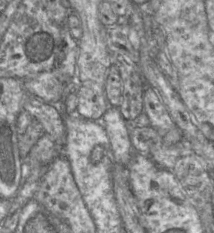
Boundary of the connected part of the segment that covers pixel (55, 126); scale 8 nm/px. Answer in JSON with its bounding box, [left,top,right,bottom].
[23,94,66,146]

